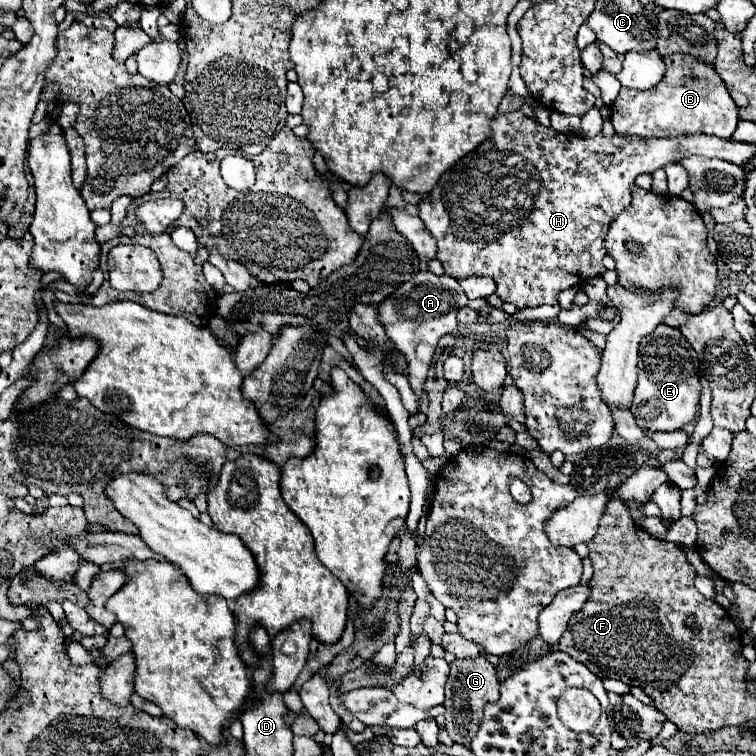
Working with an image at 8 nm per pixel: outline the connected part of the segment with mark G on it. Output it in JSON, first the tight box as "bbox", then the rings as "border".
{"bbox":[445,655,499,747],"border":[[[485,655],[479,657],[463,657],[455,659],[451,663],[451,673],[445,685],[445,729],[449,737],[455,743],[461,743],[469,747],[469,741],[479,729],[479,723],[483,719],[483,707],[485,703],[493,703],[499,699],[499,679],[495,665],[487,661]]]}

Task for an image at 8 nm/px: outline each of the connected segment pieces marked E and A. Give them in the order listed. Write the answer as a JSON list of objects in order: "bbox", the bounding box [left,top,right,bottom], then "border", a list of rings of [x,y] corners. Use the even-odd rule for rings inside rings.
[{"bbox":[631,325,699,431],"border":[[[659,325],[653,335],[647,335],[639,347],[639,379],[635,389],[635,399],[631,413],[637,419],[641,429],[653,431],[677,431],[685,429],[695,421],[699,411],[699,373],[697,373],[697,355],[689,341],[681,335],[679,329]]]},{"bbox":[377,271,467,403],"border":[[[419,271],[411,281],[403,283],[389,299],[377,305],[379,321],[385,327],[385,333],[397,347],[397,351],[407,359],[407,379],[421,403],[421,395],[425,391],[427,373],[433,363],[435,347],[439,339],[447,333],[457,331],[457,309],[467,305],[467,295],[461,291],[457,279],[449,275],[433,275],[431,271]]]}]

